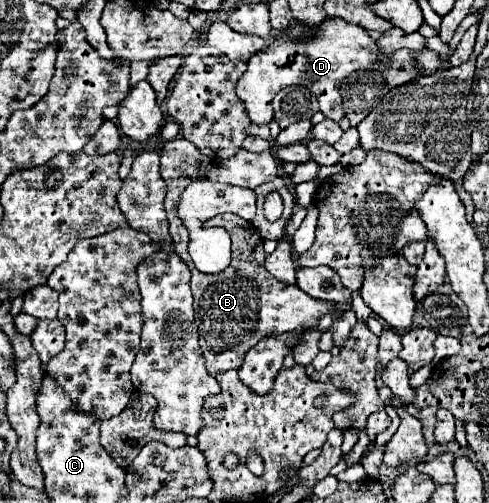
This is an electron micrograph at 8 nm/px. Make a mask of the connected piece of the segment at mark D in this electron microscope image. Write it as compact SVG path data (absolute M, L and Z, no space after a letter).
M329 18L317 28L323 30L323 38L315 38L315 42L307 42L307 46L271 42L263 54L255 54L255 58L251 58L247 72L237 82L237 98L243 102L253 124L269 124L273 120L271 100L285 86L309 86L309 90L317 96L319 110L325 118L339 122L345 116L341 102L341 80L375 64L379 60L379 50L363 28L339 22L337 18Z

